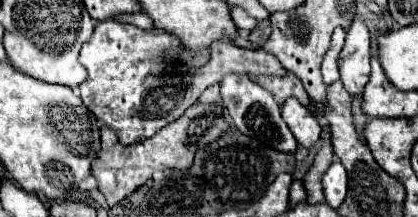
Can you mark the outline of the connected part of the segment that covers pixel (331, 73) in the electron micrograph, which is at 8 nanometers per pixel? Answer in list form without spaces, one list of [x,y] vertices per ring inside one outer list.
[[[339,27],[333,29],[333,35],[331,35],[331,45],[329,45],[329,51],[325,53],[323,57],[323,63],[321,63],[321,73],[323,73],[323,81],[325,83],[333,83],[335,79],[339,79],[339,69],[337,69],[337,57],[339,57]]]

